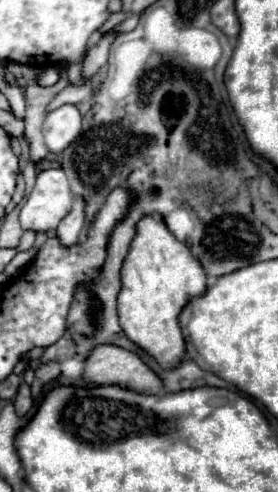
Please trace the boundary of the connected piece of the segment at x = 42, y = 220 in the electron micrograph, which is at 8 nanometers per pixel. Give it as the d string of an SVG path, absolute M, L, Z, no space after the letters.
M60 168L42 170L20 212L20 226L32 232L50 232L72 208L68 178Z

